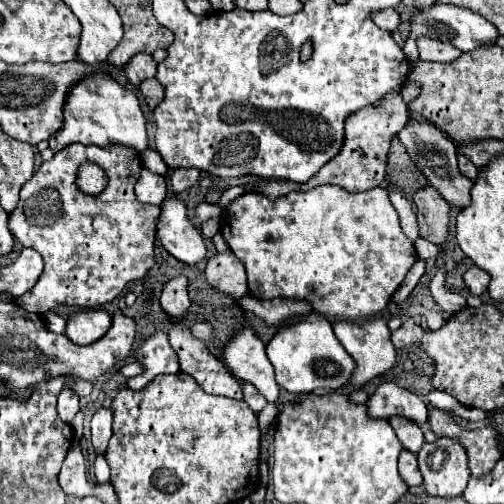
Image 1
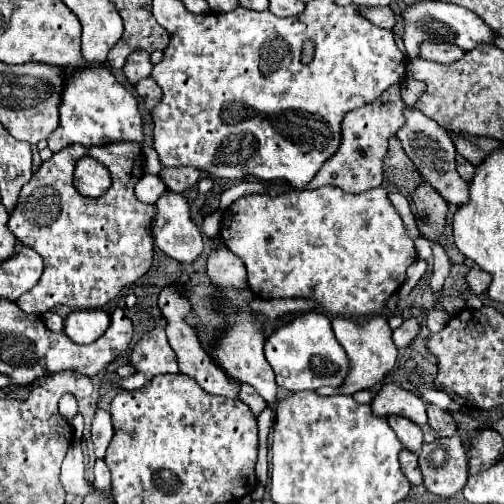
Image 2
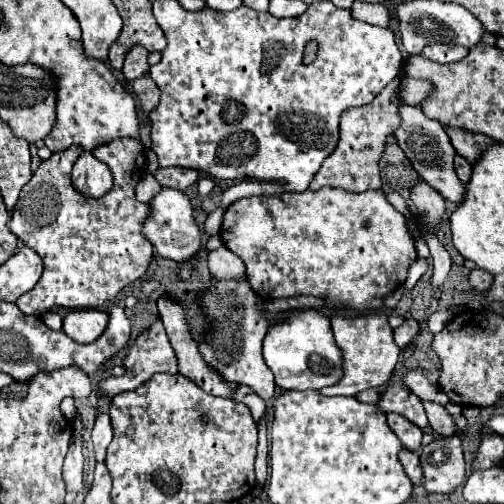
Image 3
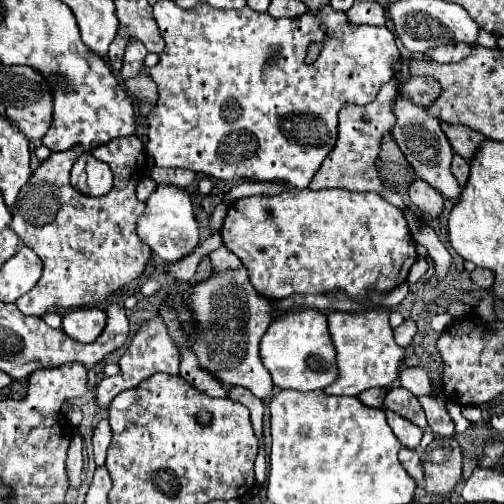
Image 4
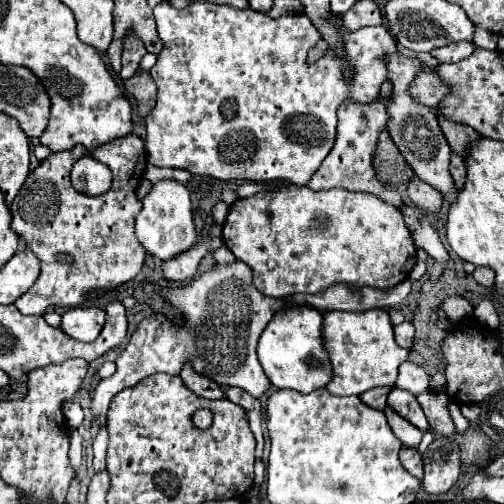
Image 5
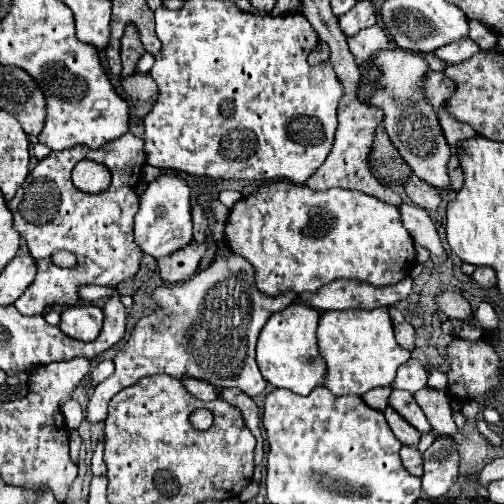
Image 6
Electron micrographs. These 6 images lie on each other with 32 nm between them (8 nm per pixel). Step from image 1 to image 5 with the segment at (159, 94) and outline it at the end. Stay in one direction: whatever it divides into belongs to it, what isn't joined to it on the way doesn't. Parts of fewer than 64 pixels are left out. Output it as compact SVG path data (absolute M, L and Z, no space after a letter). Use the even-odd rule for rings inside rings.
M138 72L136 76L124 80L124 88L130 96L134 96L138 104L138 114L144 118L156 104L156 84L150 72Z

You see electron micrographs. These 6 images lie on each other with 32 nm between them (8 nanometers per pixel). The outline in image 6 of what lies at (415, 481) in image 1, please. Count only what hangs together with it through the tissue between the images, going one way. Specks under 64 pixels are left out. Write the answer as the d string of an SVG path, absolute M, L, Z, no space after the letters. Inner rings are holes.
M402 446L400 458L402 458L404 468L410 474L414 474L414 476L420 478L420 474L422 474L422 454L418 452L418 448L414 448L414 446Z

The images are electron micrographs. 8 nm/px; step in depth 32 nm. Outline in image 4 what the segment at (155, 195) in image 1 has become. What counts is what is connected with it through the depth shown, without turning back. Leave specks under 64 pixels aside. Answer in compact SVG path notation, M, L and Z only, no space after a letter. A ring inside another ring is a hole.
M152 178L140 180L140 184L138 184L138 188L136 188L136 196L138 196L138 200L140 200L140 202L146 202L148 196L152 196L152 194L156 192L156 188L158 188L158 184L156 184Z

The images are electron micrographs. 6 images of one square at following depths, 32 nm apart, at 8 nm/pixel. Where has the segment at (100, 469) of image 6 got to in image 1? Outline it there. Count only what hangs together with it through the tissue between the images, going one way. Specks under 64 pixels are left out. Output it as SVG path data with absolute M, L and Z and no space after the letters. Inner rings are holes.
M100 408L92 416L92 444L96 454L104 454L110 436L112 436L112 410Z

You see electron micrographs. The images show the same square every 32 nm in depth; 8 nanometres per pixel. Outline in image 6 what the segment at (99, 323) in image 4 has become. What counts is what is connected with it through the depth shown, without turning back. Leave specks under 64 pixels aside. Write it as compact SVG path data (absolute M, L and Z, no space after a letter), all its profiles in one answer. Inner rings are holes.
M80 304L80 306L66 308L60 318L62 318L60 320L60 330L66 336L82 340L82 342L92 342L92 340L96 340L96 336L102 330L104 314L98 306Z

